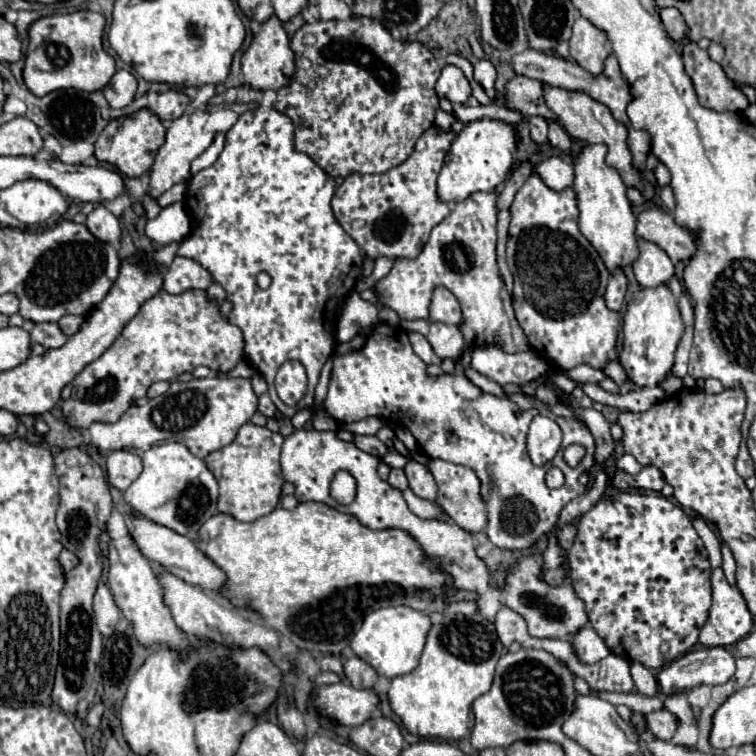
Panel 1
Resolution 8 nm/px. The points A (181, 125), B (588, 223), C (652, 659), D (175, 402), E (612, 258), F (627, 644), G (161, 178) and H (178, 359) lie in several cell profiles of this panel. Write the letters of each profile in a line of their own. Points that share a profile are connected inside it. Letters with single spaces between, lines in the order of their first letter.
A G
B E
C F
D
H

